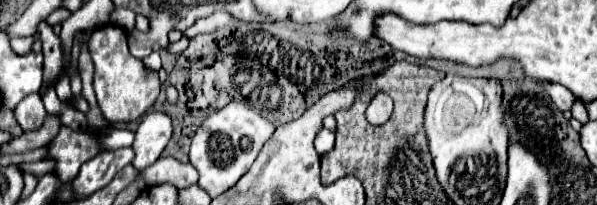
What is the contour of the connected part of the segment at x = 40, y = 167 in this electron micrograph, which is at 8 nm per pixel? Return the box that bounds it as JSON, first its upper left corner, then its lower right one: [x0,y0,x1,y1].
[20,159,54,177]

